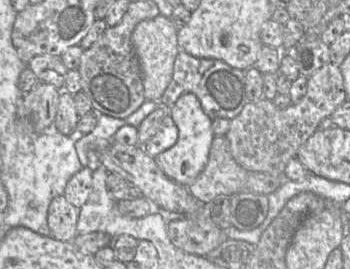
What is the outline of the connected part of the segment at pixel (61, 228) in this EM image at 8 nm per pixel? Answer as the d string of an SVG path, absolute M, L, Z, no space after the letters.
M61 195L52 199L47 210L47 224L51 236L60 241L72 241L77 235L80 208Z

